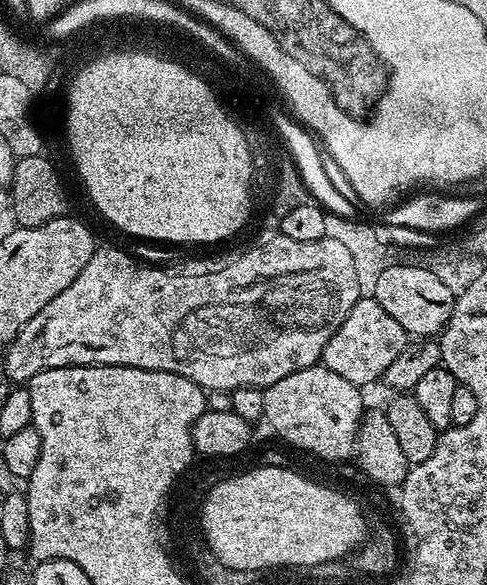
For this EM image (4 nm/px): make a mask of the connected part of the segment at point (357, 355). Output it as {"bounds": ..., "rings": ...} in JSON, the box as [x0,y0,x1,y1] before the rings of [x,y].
{"bounds":[320,297,411,389],"rings":[[[362,297],[358,299],[356,305],[347,313],[347,321],[335,329],[331,341],[323,349],[320,362],[331,373],[339,373],[339,377],[344,377],[351,381],[356,387],[362,389],[368,388],[368,383],[380,380],[386,373],[387,368],[391,366],[391,361],[403,353],[403,349],[408,347],[411,342],[411,336],[379,305],[379,301],[372,297]]]}

